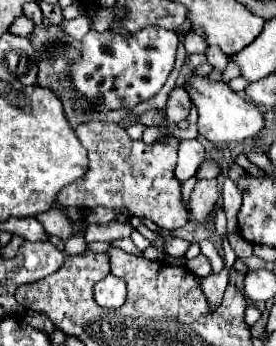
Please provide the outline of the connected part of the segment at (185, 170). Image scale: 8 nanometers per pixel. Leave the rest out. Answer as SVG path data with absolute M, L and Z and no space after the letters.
M181 139L179 143L179 161L177 161L177 171L175 177L183 183L191 175L197 173L197 165L205 159L205 149L197 139Z

